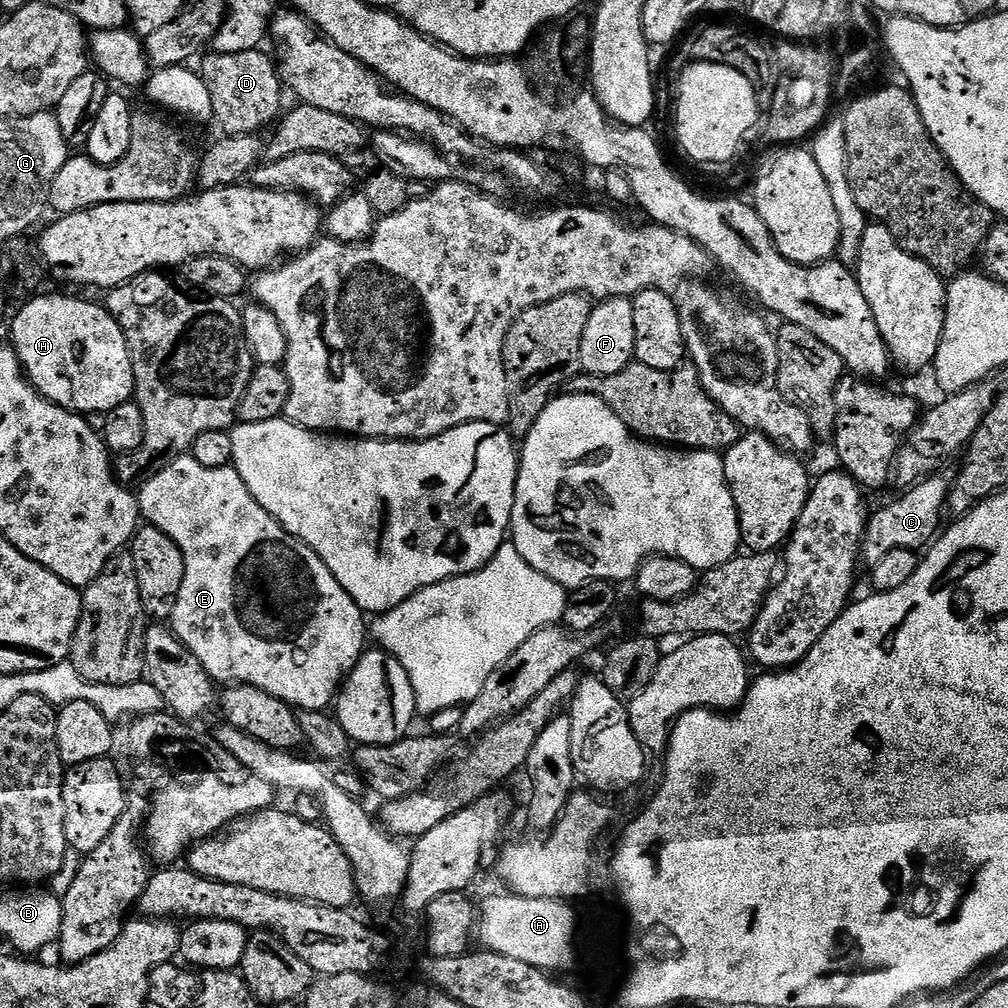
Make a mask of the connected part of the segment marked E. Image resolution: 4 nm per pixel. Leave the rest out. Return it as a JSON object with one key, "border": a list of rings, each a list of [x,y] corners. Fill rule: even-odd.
{"border":[[[190,454],[177,456],[165,464],[158,474],[154,474],[139,485],[138,499],[141,517],[151,527],[170,537],[178,546],[178,550],[182,550],[182,558],[186,562],[186,574],[182,578],[182,590],[178,590],[178,602],[174,606],[170,627],[172,633],[180,639],[180,643],[186,645],[188,652],[194,654],[198,662],[202,662],[202,666],[213,681],[220,686],[256,688],[259,692],[265,692],[267,696],[281,700],[289,708],[300,712],[324,712],[335,701],[348,673],[366,651],[364,645],[366,614],[356,605],[354,598],[346,594],[346,590],[338,582],[338,578],[334,578],[326,562],[322,562],[322,558],[318,558],[318,554],[314,554],[310,546],[306,546],[296,536],[285,532],[284,527],[265,508],[258,506],[246,482],[242,482],[242,478],[236,473],[235,467],[207,468]]]}

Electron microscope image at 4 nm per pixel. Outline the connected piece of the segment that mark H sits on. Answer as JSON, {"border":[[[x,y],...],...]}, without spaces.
{"border":[[[40,294],[25,301],[12,322],[10,342],[16,349],[20,367],[29,383],[45,398],[69,412],[105,415],[116,406],[129,403],[135,395],[133,363],[125,332],[105,305],[94,304],[70,296]]]}

